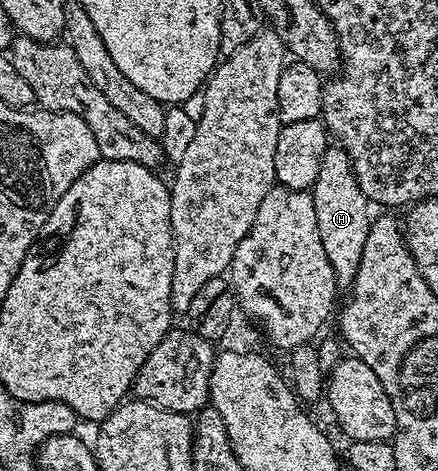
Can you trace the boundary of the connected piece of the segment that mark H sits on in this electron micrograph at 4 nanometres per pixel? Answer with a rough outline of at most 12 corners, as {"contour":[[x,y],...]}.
{"contour":[[339,145],[310,191],[337,287],[351,287],[370,203]]}

